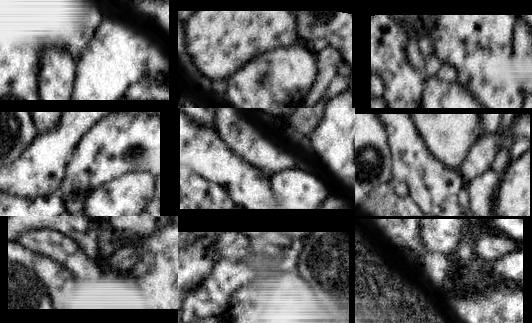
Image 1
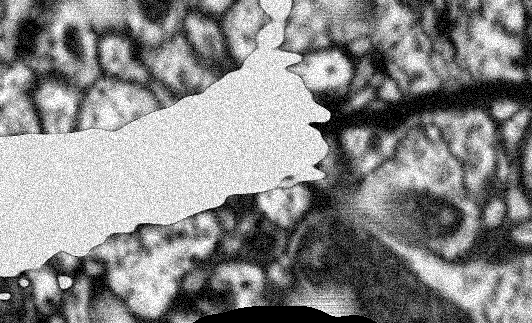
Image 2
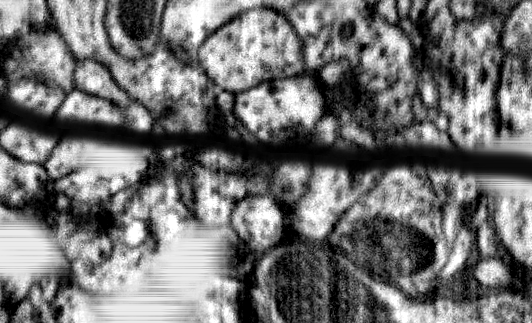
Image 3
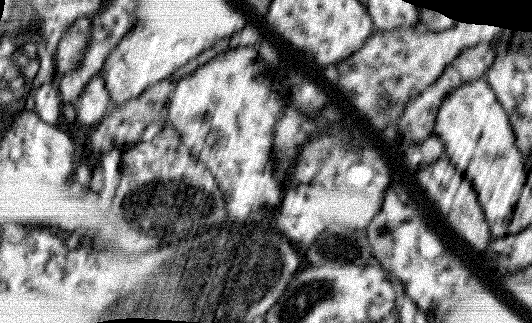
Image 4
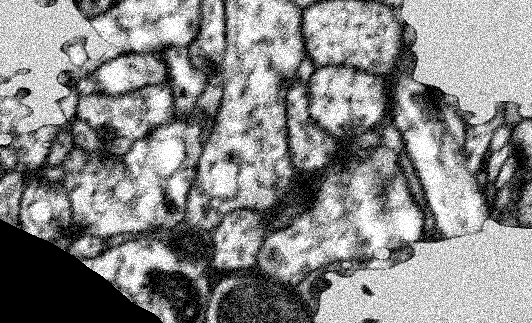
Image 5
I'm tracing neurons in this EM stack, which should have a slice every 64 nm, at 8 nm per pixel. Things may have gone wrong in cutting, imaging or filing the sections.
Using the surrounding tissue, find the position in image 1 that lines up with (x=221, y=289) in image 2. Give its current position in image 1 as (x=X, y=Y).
(x=229, y=311)

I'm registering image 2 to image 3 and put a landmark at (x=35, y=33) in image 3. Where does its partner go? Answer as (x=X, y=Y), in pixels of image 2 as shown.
(x=53, y=13)

